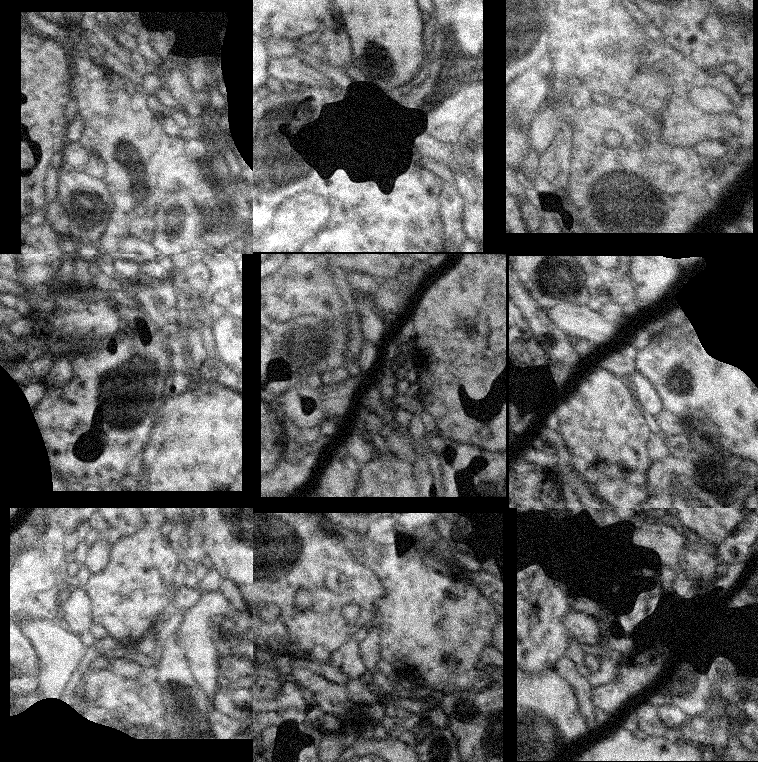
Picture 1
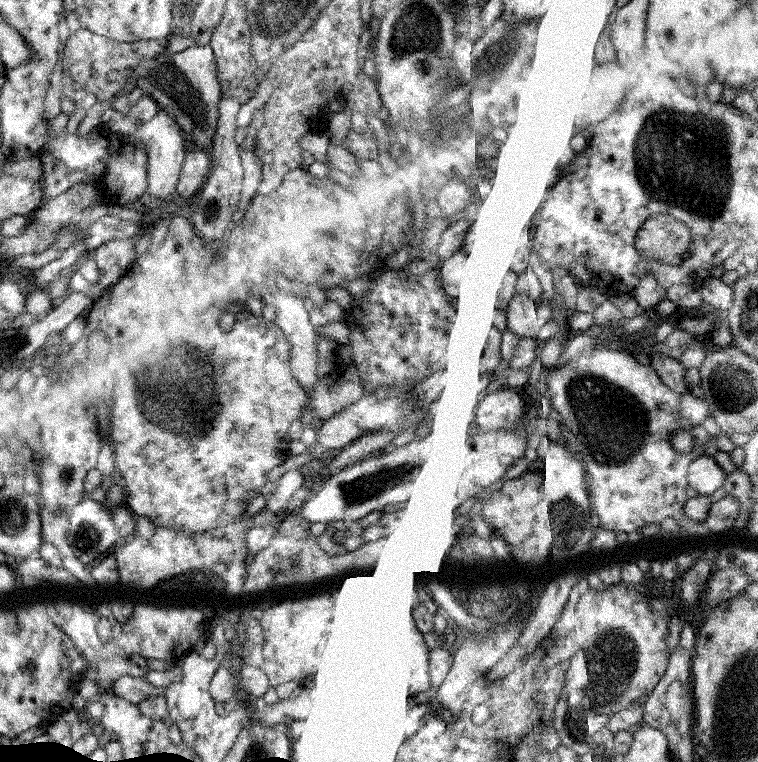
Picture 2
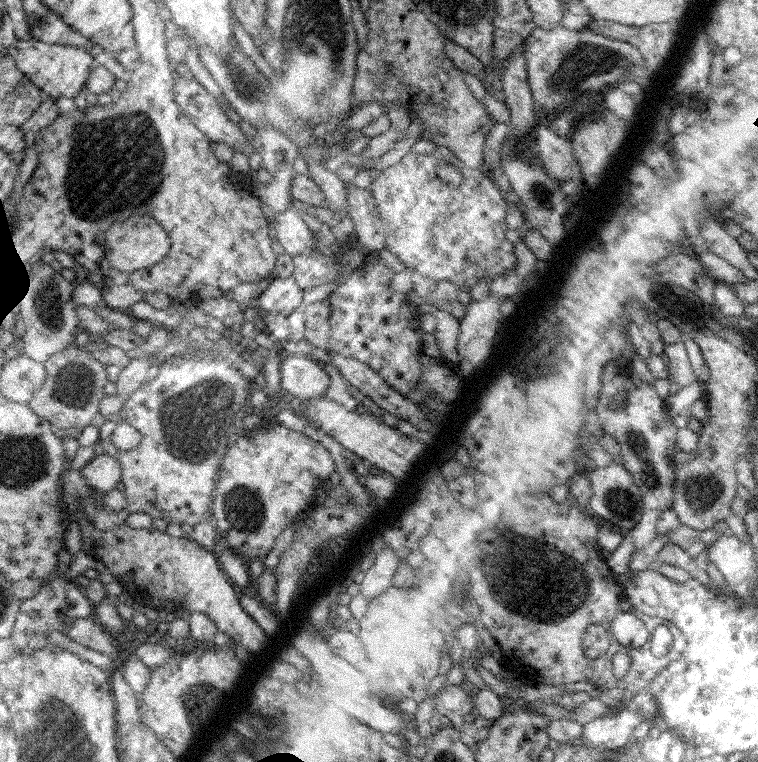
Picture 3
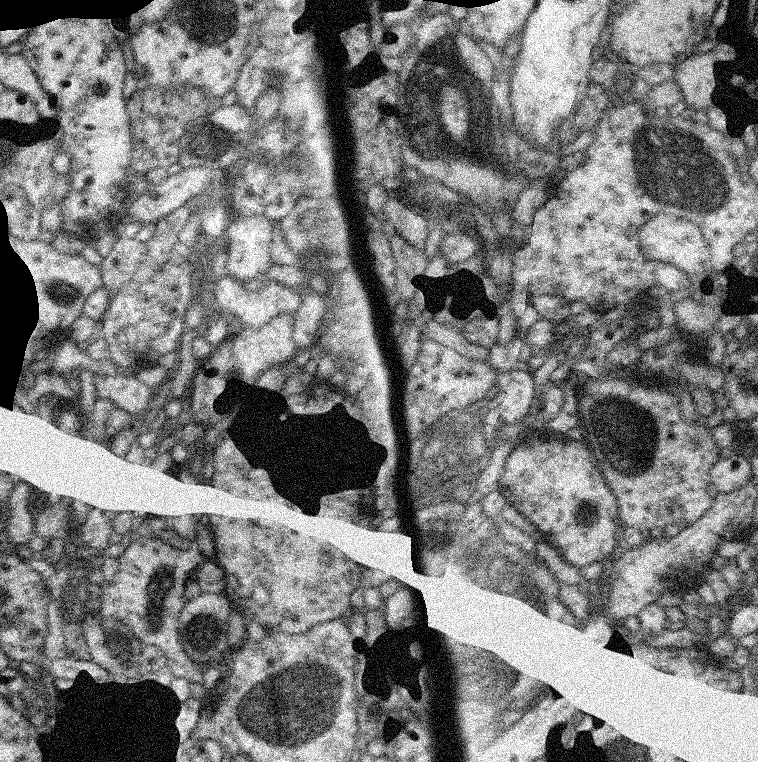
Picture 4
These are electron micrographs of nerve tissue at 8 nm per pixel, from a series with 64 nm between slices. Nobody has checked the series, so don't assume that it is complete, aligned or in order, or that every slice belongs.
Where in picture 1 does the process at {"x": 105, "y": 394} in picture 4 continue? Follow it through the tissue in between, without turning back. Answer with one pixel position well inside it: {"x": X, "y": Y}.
{"x": 622, "y": 496}

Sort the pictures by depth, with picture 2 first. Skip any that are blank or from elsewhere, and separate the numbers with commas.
2, 3, 4, 1

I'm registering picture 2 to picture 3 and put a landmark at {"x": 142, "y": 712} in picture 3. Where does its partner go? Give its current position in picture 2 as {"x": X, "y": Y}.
{"x": 669, "y": 670}

